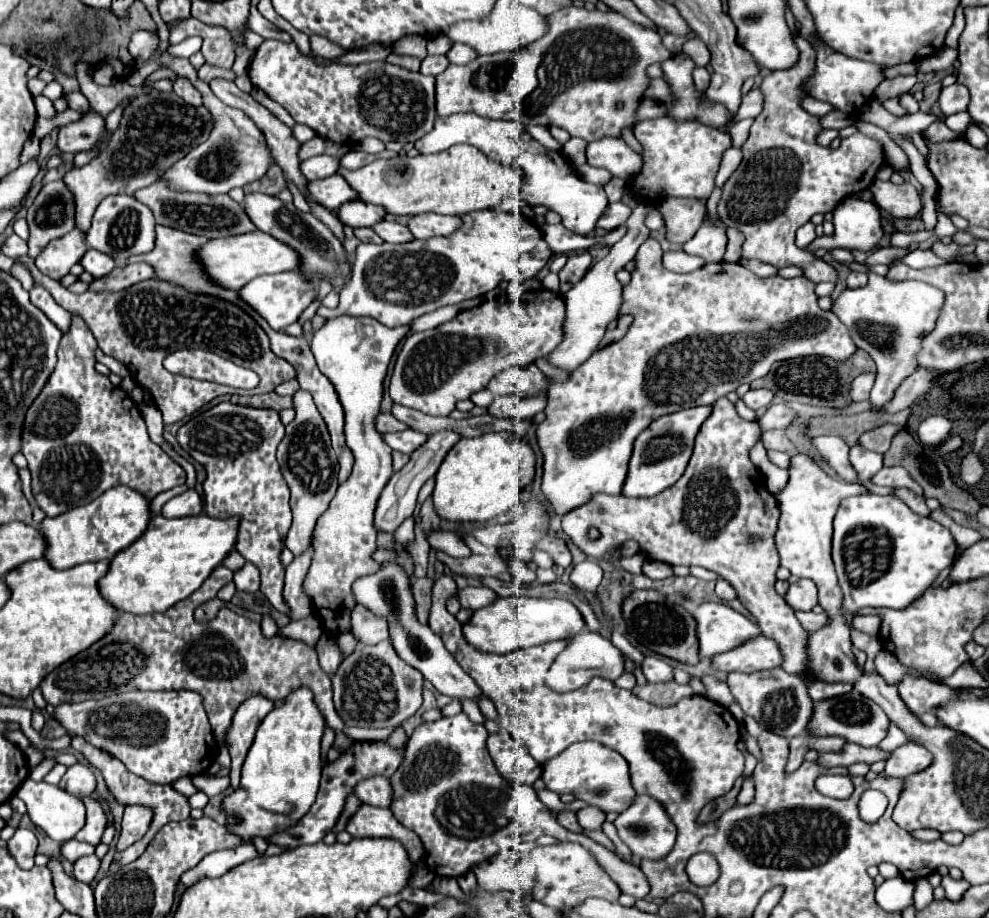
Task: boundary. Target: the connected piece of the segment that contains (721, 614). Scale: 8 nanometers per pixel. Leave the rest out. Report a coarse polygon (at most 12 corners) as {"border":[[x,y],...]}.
{"border":[[720,602],[700,604],[700,656],[732,650],[758,624]]}

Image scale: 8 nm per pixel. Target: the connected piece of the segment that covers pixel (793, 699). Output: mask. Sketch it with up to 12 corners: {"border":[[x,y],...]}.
{"border":[[782,668],[732,672],[744,714],[786,738],[814,712],[804,676]]}

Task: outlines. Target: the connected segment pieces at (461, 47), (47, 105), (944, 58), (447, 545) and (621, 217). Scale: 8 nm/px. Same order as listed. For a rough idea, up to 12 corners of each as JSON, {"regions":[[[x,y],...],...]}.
{"regions":[[[454,44],[448,52],[450,64],[470,64],[478,54],[466,44]],[[43,95],[34,98],[38,116],[53,118],[53,102]],[[942,48],[918,62],[918,72],[948,70],[956,50]],[[455,532],[426,534],[433,549],[455,558],[472,552]],[[622,202],[608,204],[596,228],[614,230],[622,226],[630,208]]]}

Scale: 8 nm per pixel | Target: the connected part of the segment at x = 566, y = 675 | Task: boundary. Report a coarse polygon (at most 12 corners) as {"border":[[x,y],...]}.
{"border":[[582,630],[558,654],[548,684],[576,690],[592,676],[616,680],[624,654]]}

